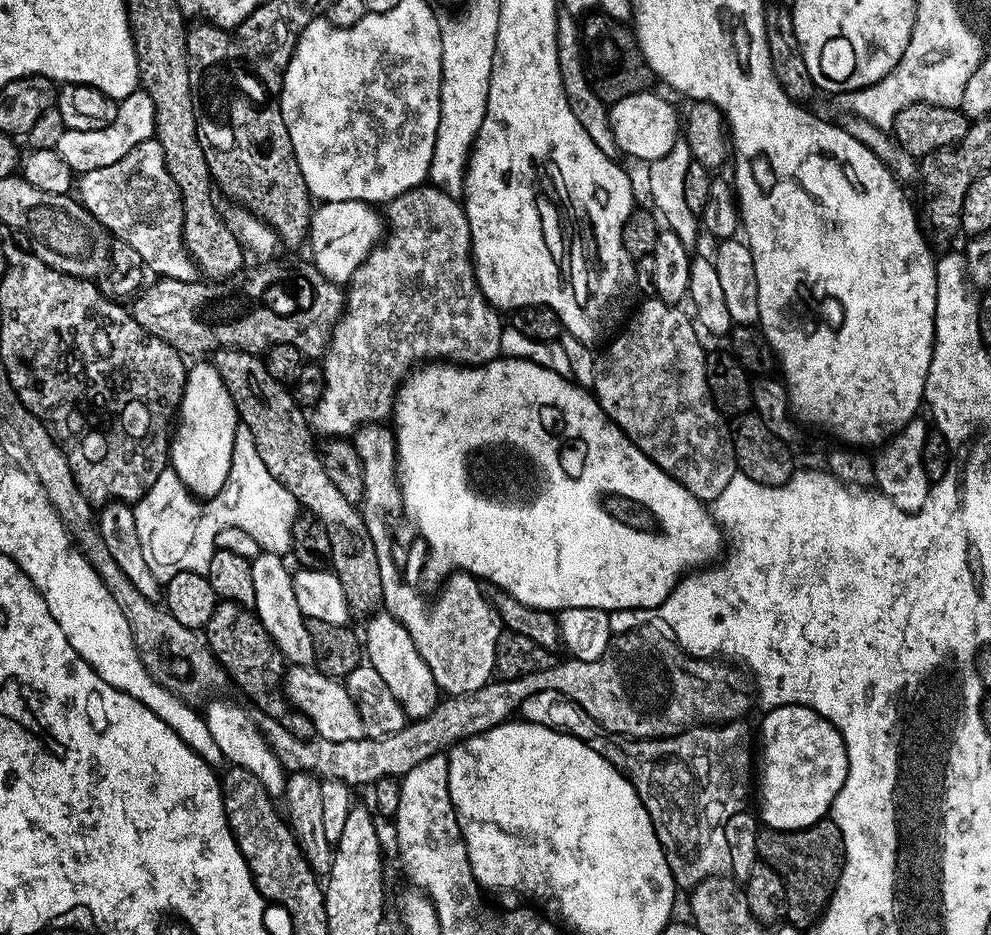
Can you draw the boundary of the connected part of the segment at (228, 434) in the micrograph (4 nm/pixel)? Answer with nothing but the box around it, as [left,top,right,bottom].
[170,363,238,498]

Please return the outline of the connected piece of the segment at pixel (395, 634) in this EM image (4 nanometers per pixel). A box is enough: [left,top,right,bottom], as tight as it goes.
[362,610,442,720]

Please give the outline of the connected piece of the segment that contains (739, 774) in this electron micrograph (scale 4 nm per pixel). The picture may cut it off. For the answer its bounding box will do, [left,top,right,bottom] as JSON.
[518,690,754,890]

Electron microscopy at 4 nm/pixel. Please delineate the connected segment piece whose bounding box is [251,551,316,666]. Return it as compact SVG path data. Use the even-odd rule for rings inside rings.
M261 551L256 559L252 560L254 574L254 609L257 618L266 626L266 634L274 638L278 650L283 654L289 665L312 666L316 663L314 642L310 642L308 620L298 608L297 595L294 594L292 581L293 569L284 565L285 557L279 552Z

